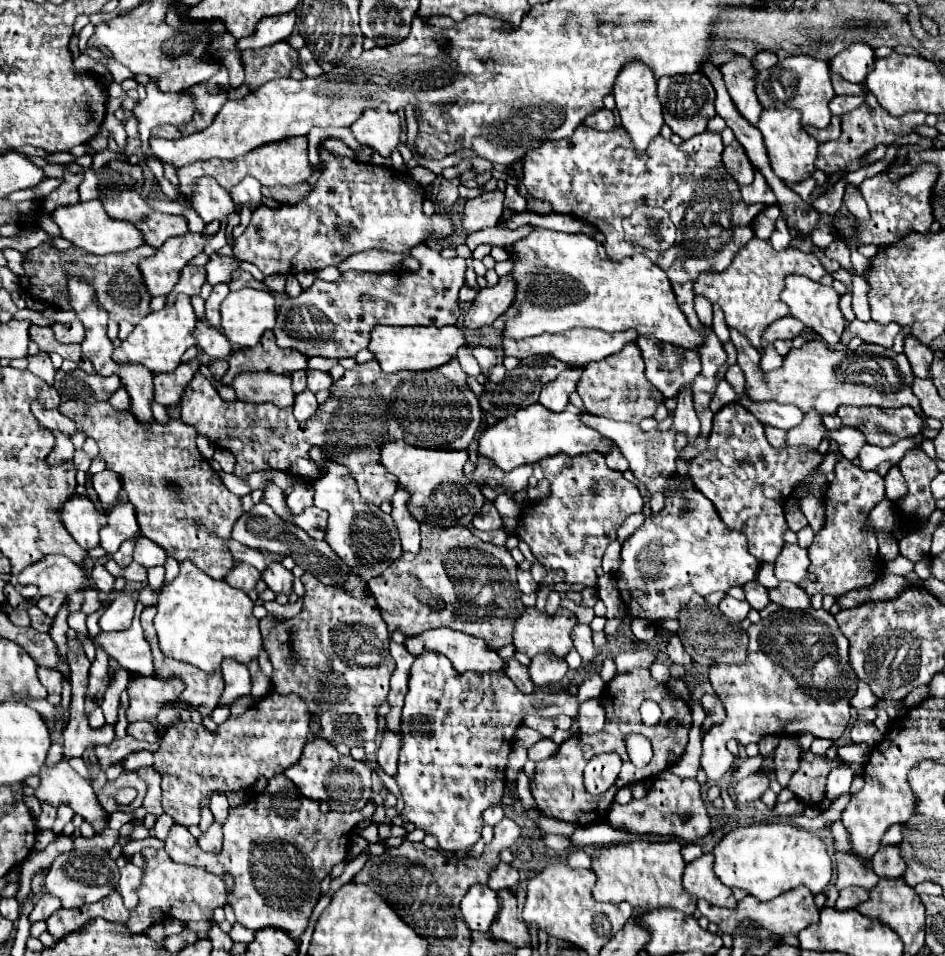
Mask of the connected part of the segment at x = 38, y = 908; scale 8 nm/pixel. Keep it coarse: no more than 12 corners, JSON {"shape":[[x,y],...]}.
{"shape":[[43,894],[31,914],[29,922],[47,920],[61,902]]}

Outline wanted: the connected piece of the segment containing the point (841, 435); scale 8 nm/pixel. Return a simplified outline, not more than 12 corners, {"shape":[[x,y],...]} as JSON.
{"shape":[[857,428],[831,430],[831,438],[847,460],[867,444]]}

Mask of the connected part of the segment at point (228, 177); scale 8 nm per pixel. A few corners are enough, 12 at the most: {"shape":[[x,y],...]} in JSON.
{"shape":[[307,138],[259,146],[227,162],[179,168],[185,200],[195,180],[231,190],[245,176],[263,186],[301,184],[311,176]]}

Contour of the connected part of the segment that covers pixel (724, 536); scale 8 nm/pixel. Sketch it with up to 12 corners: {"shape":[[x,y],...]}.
{"shape":[[689,482],[623,542],[631,618],[757,580],[745,534]]}

